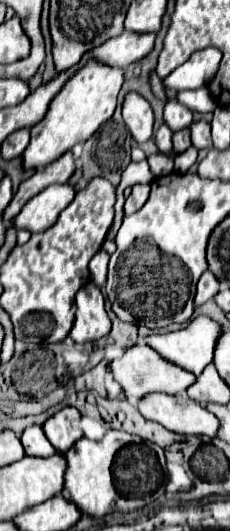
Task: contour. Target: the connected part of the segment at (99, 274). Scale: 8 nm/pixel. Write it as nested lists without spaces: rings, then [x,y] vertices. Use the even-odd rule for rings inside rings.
[[[99,250],[99,252],[93,256],[93,260],[89,262],[91,282],[93,282],[99,288],[105,286],[107,262],[109,262],[109,256],[107,256],[107,252],[103,252],[103,250]]]

